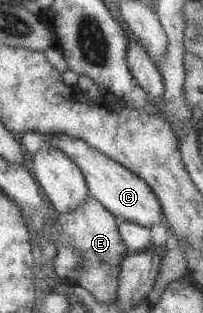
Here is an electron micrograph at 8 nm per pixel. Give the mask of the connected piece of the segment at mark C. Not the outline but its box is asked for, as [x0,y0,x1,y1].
[22,132,164,227]

